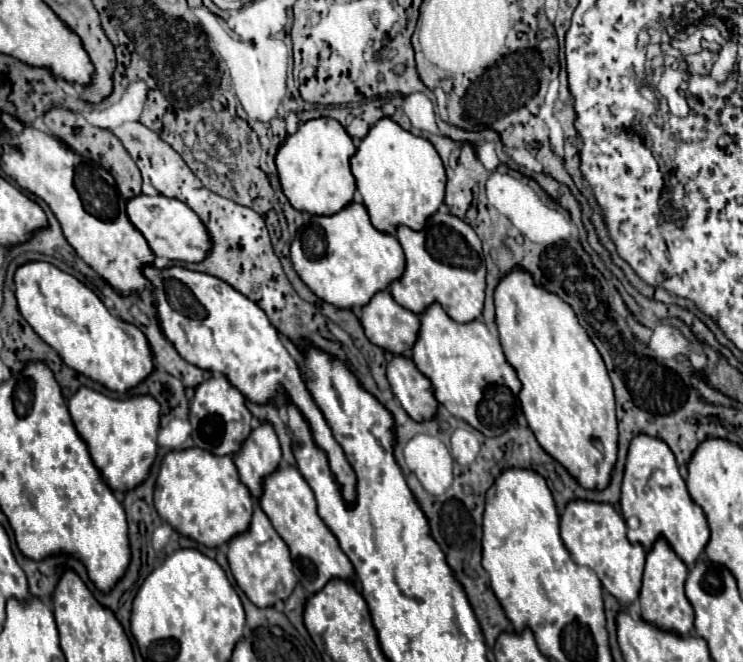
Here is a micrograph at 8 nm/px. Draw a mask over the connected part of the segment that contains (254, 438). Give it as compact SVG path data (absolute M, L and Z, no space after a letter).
M261 423L253 429L233 461L239 469L241 483L245 483L249 493L259 499L261 479L281 465L281 447L273 427L269 423Z

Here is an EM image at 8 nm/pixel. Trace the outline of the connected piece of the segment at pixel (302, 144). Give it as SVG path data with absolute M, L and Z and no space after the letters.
M313 119L299 125L297 133L287 137L277 153L277 169L283 193L297 211L311 215L333 215L353 201L355 179L349 167L355 145L349 133L335 119Z

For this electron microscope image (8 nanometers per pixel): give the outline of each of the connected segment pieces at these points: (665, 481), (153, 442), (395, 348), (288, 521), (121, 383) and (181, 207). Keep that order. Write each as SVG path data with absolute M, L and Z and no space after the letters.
M637 435L631 441L625 463L625 477L621 485L621 513L625 519L637 517L641 521L639 529L627 531L631 543L637 543L645 551L649 551L655 545L655 541L663 537L677 553L677 557L689 567L701 557L705 545L709 543L711 533L705 513L689 497L687 485L679 475L677 461L671 449L661 439Z
M79 387L79 391L69 399L71 419L89 447L95 467L99 469L103 481L111 491L129 491L129 487L139 487L151 473L151 467L157 457L157 431L159 431L159 403L151 395L131 397L131 399L111 399L103 393L97 393L87 387Z
M379 291L361 311L367 339L393 355L405 355L417 341L419 315L395 303L389 291Z
M283 465L263 481L263 497L259 505L265 511L265 515L271 519L275 531L287 543L293 559L293 573L297 575L297 579L301 581L301 585L309 595L321 591L325 583L331 581L333 577L343 581L355 581L353 565L349 563L347 555L341 551L335 535L321 521L313 491L295 467Z
M45 261L27 263L19 267L15 273L15 293L17 293L19 311L23 319L35 329L35 333L47 345L51 345L61 355L65 365L69 365L77 373L83 373L85 377L105 385L109 391L115 391L115 393L127 393L129 389L137 387L141 381L145 381L153 373L155 369L153 351L149 351L149 343L145 343L145 335L141 335L141 331L131 323L125 323L119 317L109 315L101 299L81 281L77 281L73 275L63 273L55 265Z
M137 195L127 203L127 213L131 223L143 233L149 247L157 257L165 257L171 261L183 261L183 263L201 263L205 261L205 255L209 255L209 233L205 231L205 225L201 223L199 215L189 209L185 203L177 199L169 199L163 195L149 197L149 195Z

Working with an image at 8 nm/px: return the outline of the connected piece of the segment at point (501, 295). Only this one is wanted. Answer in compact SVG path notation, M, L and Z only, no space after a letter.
M517 269L501 279L495 289L495 309L501 347L507 363L515 369L523 385L519 401L533 435L537 437L539 445L555 461L559 461L569 471L569 475L573 475L573 479L577 479L581 487L603 491L611 481L611 473L617 461L617 417L613 385L597 347L579 325L573 309L557 295L537 287L529 273L523 269Z

